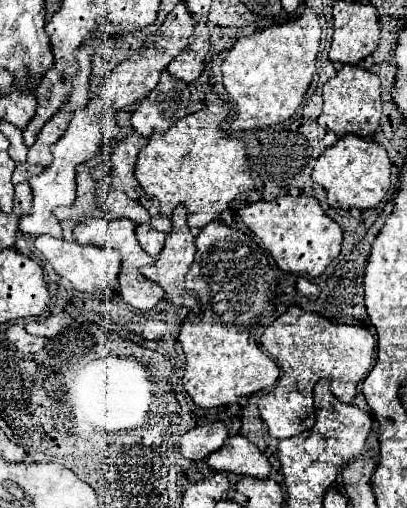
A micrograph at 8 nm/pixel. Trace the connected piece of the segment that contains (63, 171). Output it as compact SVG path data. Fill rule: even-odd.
M92 97L88 101L86 107L80 107L66 133L58 139L58 143L52 145L52 163L38 175L30 177L28 183L32 187L34 199L32 199L32 211L28 215L22 215L20 219L20 231L28 233L28 235L52 235L52 237L62 237L62 227L58 223L58 219L52 215L52 209L58 205L66 205L70 207L76 199L76 177L74 177L74 169L78 163L84 163L86 159L94 157L102 143L108 139L114 139L118 135L116 129L116 119L114 119L116 111L112 107L102 107L102 103L98 103L98 97Z

